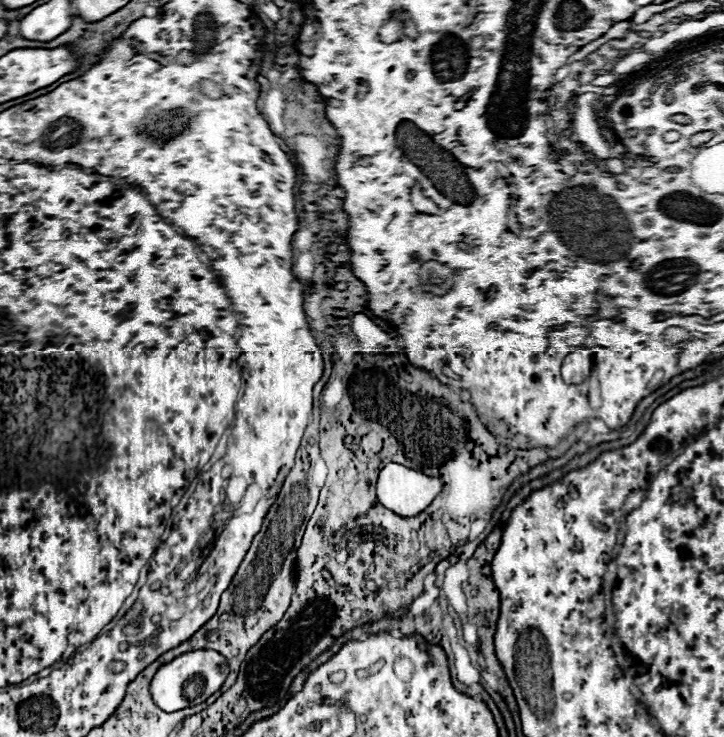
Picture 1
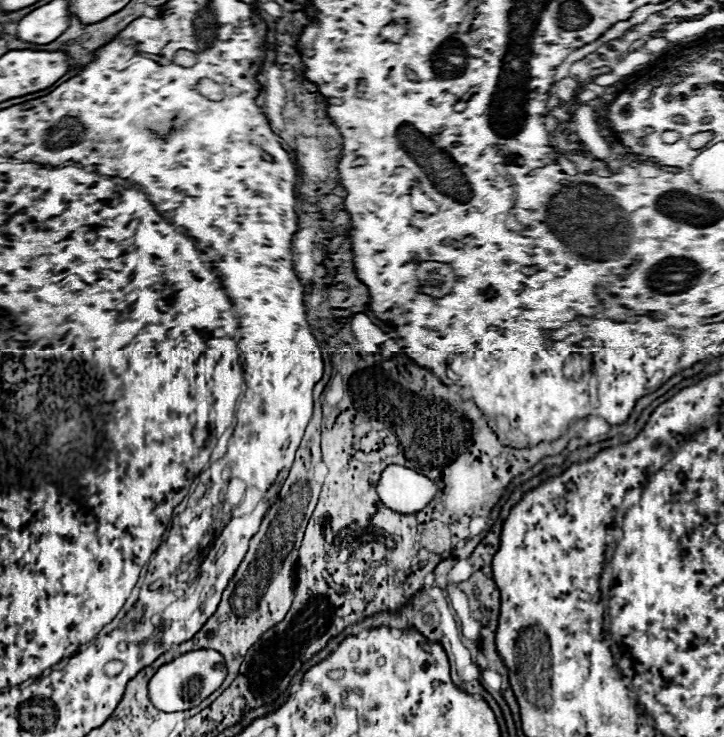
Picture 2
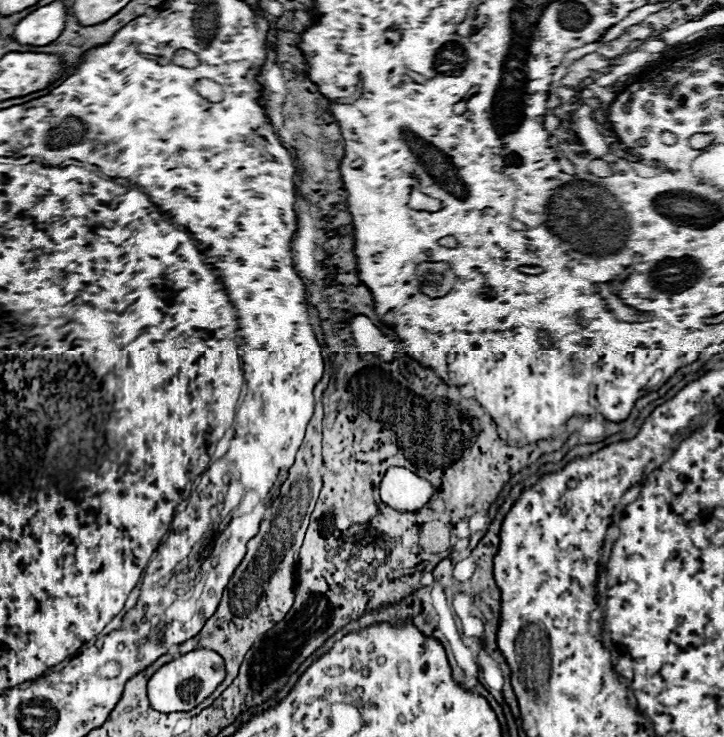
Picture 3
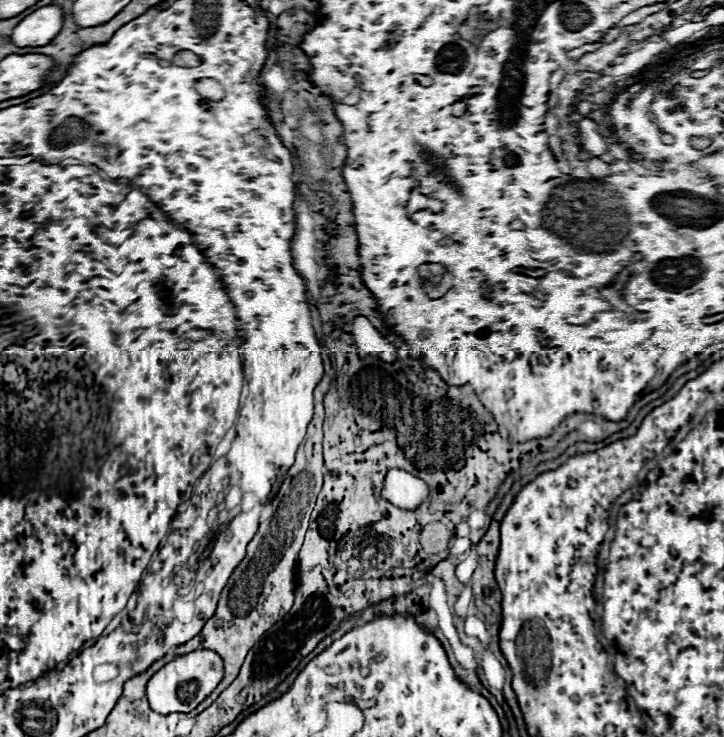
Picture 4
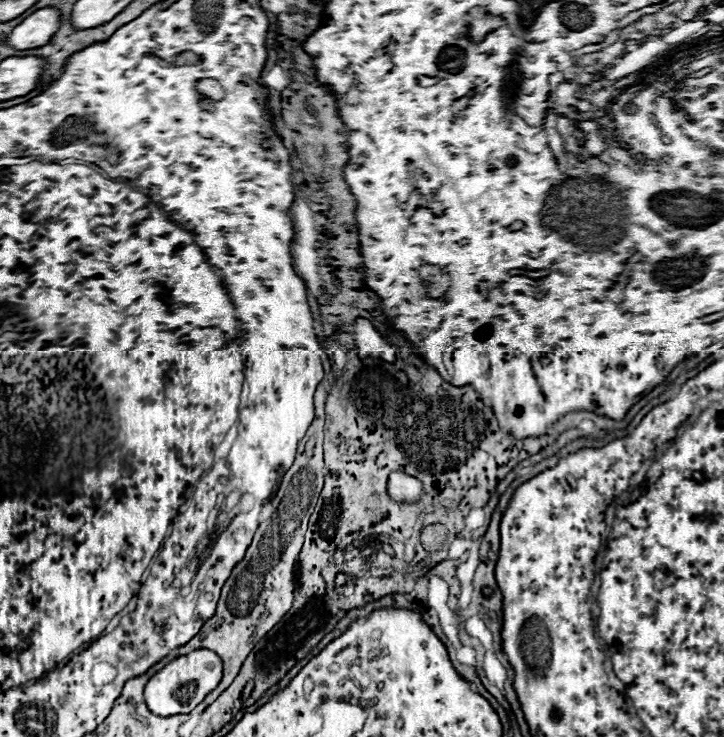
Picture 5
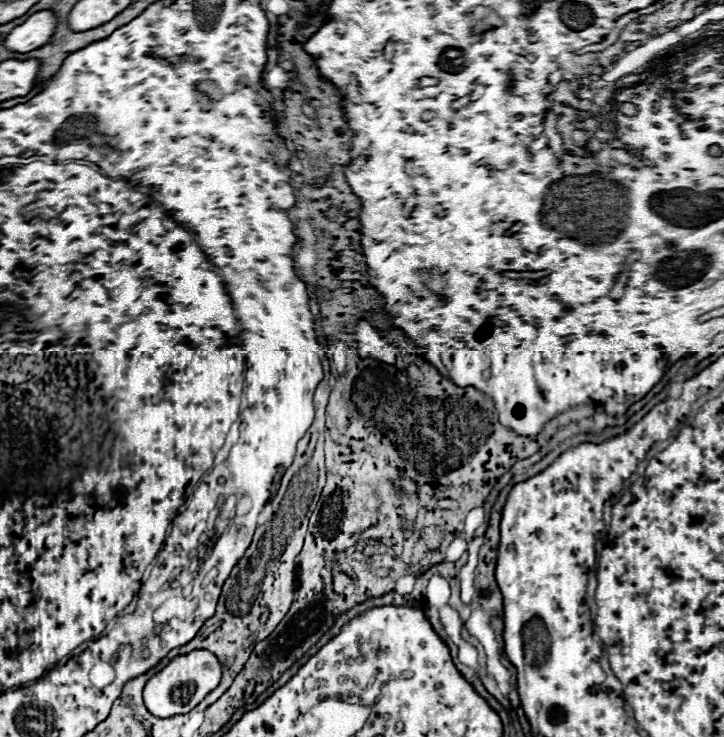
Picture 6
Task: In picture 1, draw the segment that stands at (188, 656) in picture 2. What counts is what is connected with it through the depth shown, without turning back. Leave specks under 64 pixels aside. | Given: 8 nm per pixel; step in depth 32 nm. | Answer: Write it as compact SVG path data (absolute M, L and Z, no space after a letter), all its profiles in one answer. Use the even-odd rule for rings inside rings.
M192 650L192 652L180 654L172 662L164 664L152 678L150 692L160 710L176 712L176 710L188 708L188 706L202 704L206 698L210 698L214 692L218 692L222 688L228 674L230 674L230 668L222 654L218 654L214 650Z

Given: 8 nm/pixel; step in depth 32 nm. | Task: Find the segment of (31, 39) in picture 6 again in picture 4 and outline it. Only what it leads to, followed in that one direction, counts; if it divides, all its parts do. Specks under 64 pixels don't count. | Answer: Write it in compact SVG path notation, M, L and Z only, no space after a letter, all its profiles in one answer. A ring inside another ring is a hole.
M48 4L44 8L28 14L12 32L12 42L20 48L24 46L46 46L50 44L64 24L64 12L58 4Z

